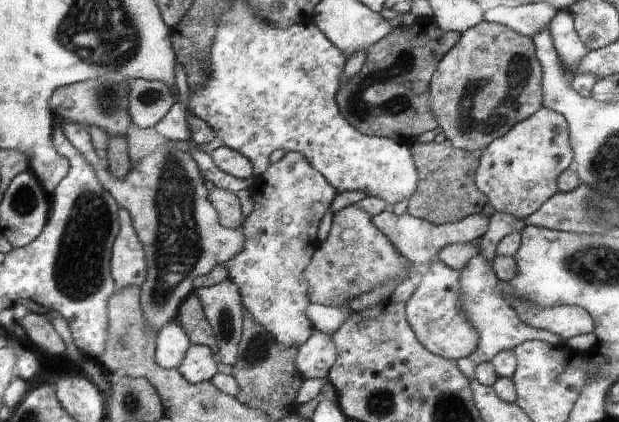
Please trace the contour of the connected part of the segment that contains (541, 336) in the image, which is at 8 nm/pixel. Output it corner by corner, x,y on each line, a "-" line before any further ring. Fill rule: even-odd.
476,255
466,263
460,274
459,304
479,336
476,348
468,356
470,360
474,361
474,364
480,365
482,362
492,361
500,351
512,351
519,344
532,339
546,341
550,345
557,345
564,341
561,336
550,331
525,325
517,317
514,308
499,293
499,279
493,269
493,260

